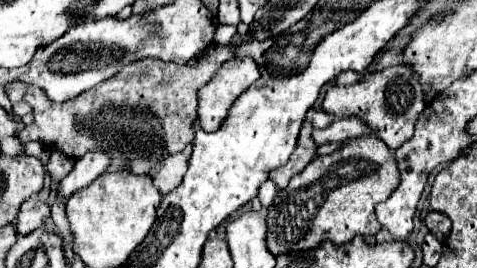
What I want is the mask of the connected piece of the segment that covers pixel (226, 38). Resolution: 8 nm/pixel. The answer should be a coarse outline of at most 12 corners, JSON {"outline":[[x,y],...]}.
{"outline":[[219,24],[213,43],[226,45],[236,33],[233,25]]}

